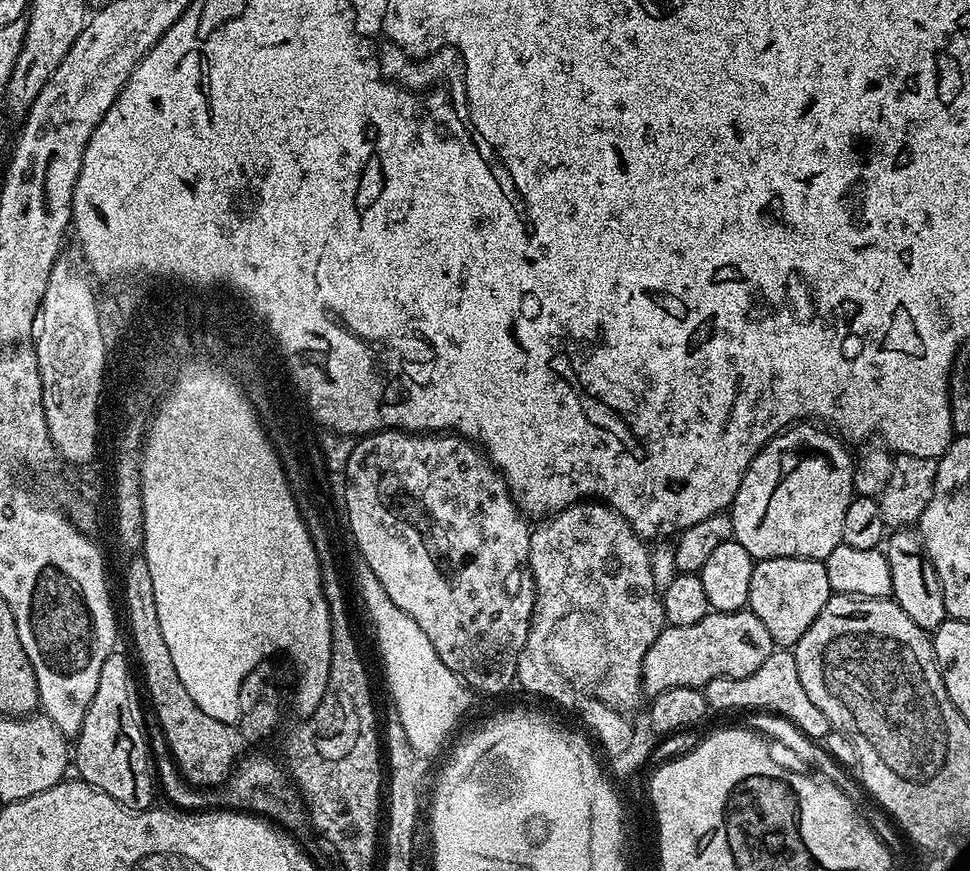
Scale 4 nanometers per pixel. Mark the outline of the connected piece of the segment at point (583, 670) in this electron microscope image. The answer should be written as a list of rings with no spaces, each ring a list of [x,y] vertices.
[[[581,502],[563,508],[561,512],[551,513],[547,518],[541,519],[540,524],[531,529],[530,550],[528,551],[528,571],[532,584],[536,587],[532,621],[526,642],[518,654],[516,663],[515,683],[521,684],[528,692],[536,696],[545,696],[548,700],[560,700],[567,692],[585,692],[584,696],[593,700],[600,700],[608,707],[612,707],[621,714],[631,714],[640,704],[642,697],[642,658],[646,658],[646,650],[654,646],[654,638],[666,627],[664,607],[660,601],[660,592],[657,591],[654,576],[651,573],[651,554],[649,545],[637,532],[632,529],[630,522],[622,514],[618,514],[612,507],[603,502]]]

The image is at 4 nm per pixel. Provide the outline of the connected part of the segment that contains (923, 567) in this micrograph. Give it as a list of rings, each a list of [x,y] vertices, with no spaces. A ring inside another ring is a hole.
[[[912,526],[895,529],[887,537],[882,551],[890,566],[891,599],[902,606],[902,610],[906,610],[906,615],[925,630],[935,630],[943,620],[949,619],[942,594],[942,582],[926,554],[919,531]]]

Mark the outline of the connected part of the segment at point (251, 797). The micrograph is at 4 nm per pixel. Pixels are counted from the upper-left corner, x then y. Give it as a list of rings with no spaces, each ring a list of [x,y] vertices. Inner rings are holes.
[[[155,718],[146,724],[148,751],[152,753],[154,779],[159,791],[169,805],[177,810],[223,810],[225,812],[246,812],[261,817],[277,828],[289,833],[309,831],[308,808],[300,796],[300,791],[292,782],[285,765],[272,756],[252,756],[241,759],[233,768],[231,776],[223,784],[214,788],[202,788],[188,783],[172,758],[172,751]],[[252,756],[252,757],[251,757]],[[249,759],[249,760],[248,760]]]

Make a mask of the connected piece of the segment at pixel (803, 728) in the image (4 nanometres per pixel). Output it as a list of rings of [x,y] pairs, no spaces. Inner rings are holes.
[[[776,650],[754,674],[746,678],[731,680],[725,676],[714,678],[710,683],[705,684],[703,689],[704,697],[709,709],[720,712],[728,712],[731,708],[748,708],[747,710],[763,710],[765,713],[776,713],[795,725],[805,737],[822,738],[830,730],[826,714],[810,702],[806,689],[802,686],[802,678],[798,678],[798,662],[795,655],[788,650]]]

